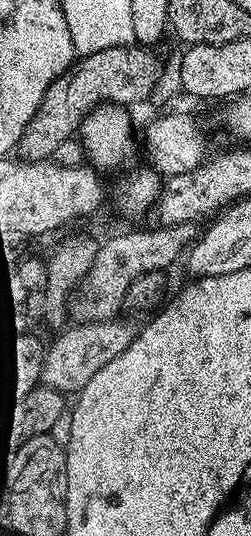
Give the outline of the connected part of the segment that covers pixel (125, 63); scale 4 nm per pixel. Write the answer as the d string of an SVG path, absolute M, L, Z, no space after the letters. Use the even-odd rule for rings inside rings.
M135 46L104 48L86 54L81 63L79 61L68 73L57 77L44 93L43 103L20 137L16 148L18 156L26 161L50 160L59 143L74 136L86 115L100 104L133 107L135 103L146 102L163 72L163 66L151 50Z

